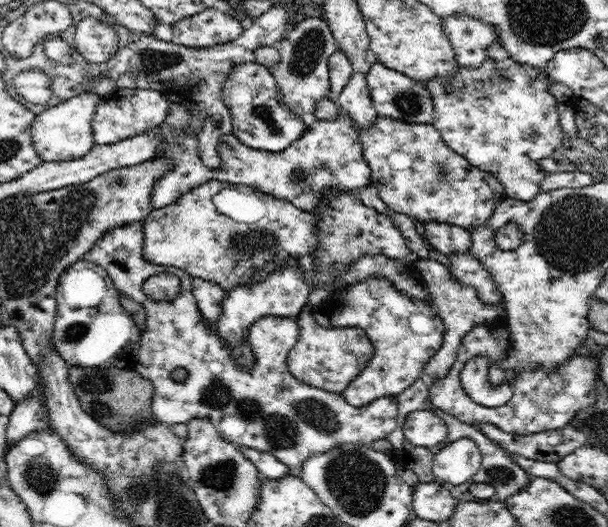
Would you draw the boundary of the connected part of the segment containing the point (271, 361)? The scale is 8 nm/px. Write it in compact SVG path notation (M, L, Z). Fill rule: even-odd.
M145 220L109 229L108 232L83 256L84 260L101 266L113 280L115 287L130 296L135 302L142 304L145 309L145 330L141 331L139 354L135 358L135 370L151 381L154 388L152 398L152 413L154 418L169 424L189 422L194 418L204 418L221 430L221 422L237 416L247 424L255 422L255 438L247 432L247 438L241 438L241 447L256 448L261 452L271 453L277 460L287 465L290 474L299 477L303 462L313 452L327 452L341 444L360 444L370 446L375 440L386 438L393 432L398 421L396 395L376 398L364 407L347 404L342 393L333 393L316 386L311 386L296 379L287 369L287 355L298 342L299 325L297 317L288 315L267 315L257 319L251 326L245 338L245 345L253 351L254 365L246 368L239 364L213 325L205 325L203 315L199 312L195 295L193 294L193 278L187 272L170 265L159 265L149 262L143 257L145 240ZM167 272L175 274L181 280L179 294L173 300L156 301L143 292L143 282L151 276Z

